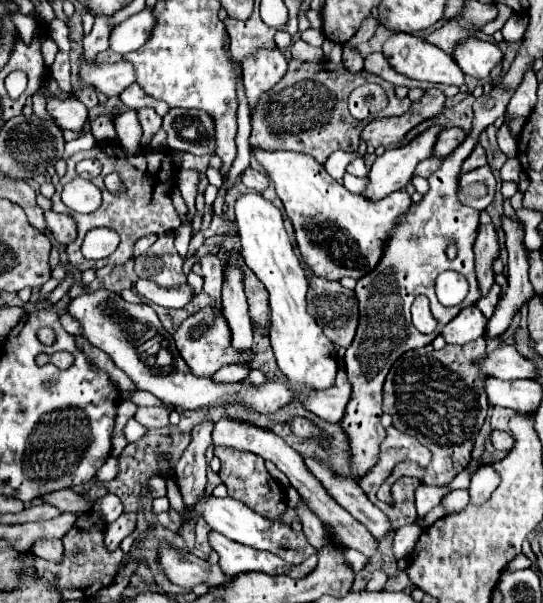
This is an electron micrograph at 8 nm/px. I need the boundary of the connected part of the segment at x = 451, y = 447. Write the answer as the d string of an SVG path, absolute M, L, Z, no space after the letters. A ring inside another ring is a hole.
M478 338L464 346L446 344L438 352L432 346L424 346L420 350L406 352L402 358L394 362L392 370L388 372L384 384L384 412L394 418L394 424L386 428L388 436L380 446L380 462L358 484L364 488L370 502L378 504L378 508L384 514L388 514L394 530L416 522L418 514L414 506L414 490L418 488L420 482L446 486L454 480L458 472L462 472L470 464L474 440L484 424L488 410L488 400L484 394L486 374L474 366L478 358L484 358L484 352L486 352L484 338ZM402 460L412 460L412 462L402 464L402 472L398 474L400 480L392 484L392 498L396 504L388 506L384 502L378 502L376 498L378 486L390 476L392 468ZM402 476L414 476L414 478L402 478Z

